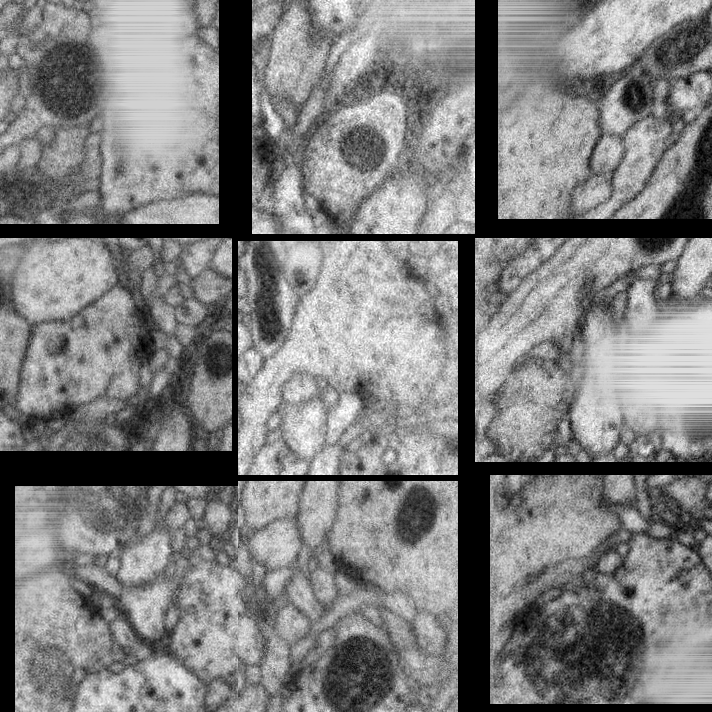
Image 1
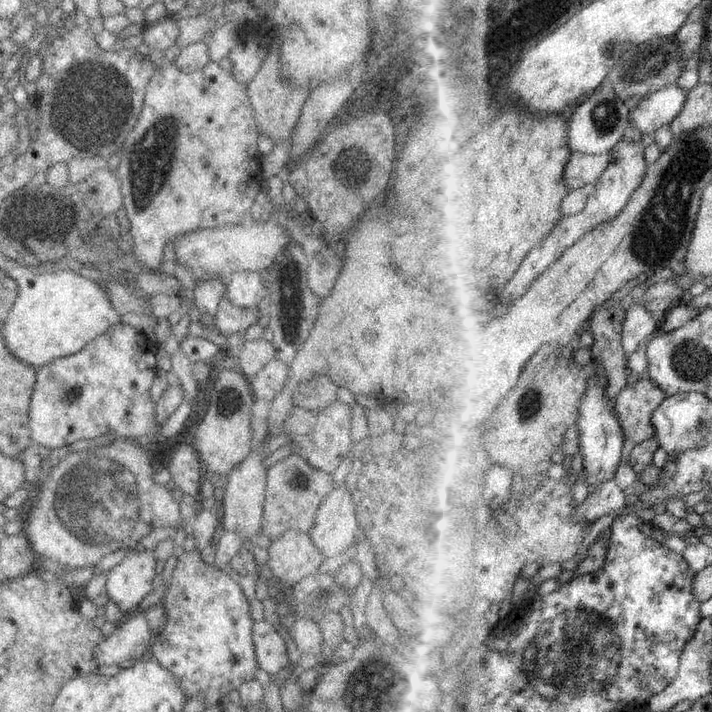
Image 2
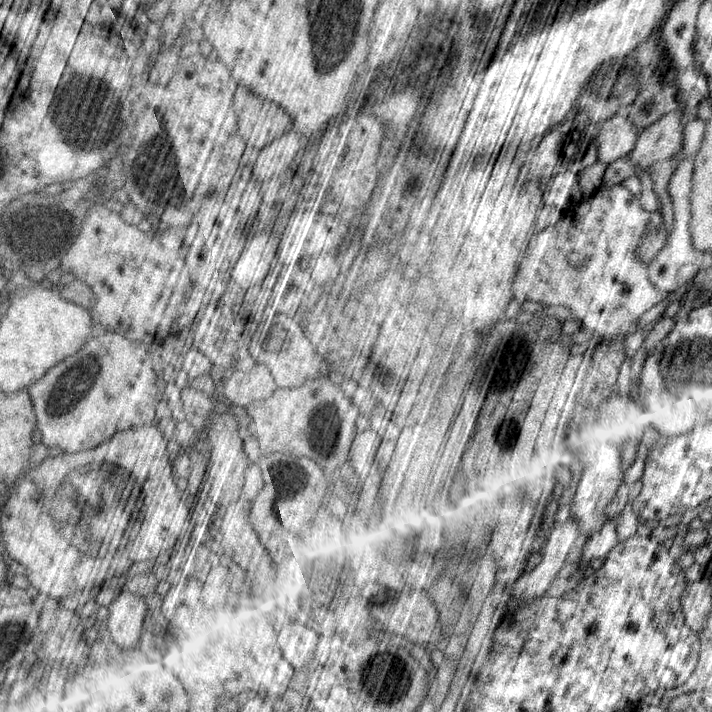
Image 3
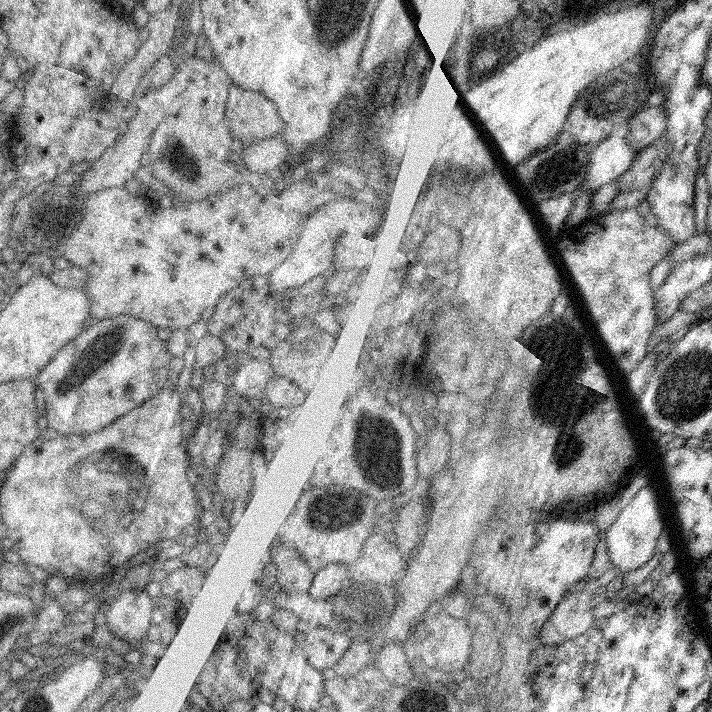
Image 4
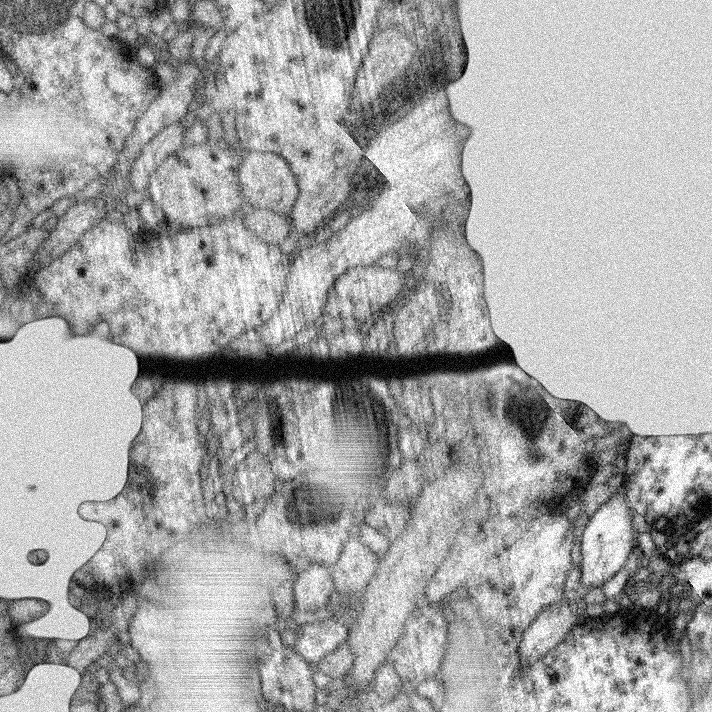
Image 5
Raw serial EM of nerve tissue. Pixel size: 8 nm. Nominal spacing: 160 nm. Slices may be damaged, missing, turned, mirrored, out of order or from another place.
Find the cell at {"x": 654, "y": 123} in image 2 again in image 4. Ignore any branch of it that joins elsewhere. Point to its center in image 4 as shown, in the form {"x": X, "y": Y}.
{"x": 614, "y": 158}

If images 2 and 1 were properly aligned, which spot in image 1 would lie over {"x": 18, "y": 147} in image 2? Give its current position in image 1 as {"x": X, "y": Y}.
{"x": 0, "y": 122}

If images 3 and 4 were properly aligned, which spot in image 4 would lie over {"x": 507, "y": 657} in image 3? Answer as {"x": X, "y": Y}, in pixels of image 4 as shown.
{"x": 542, "y": 682}

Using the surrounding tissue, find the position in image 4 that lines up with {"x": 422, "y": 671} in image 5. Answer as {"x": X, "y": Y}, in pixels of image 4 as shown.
{"x": 441, "y": 672}

